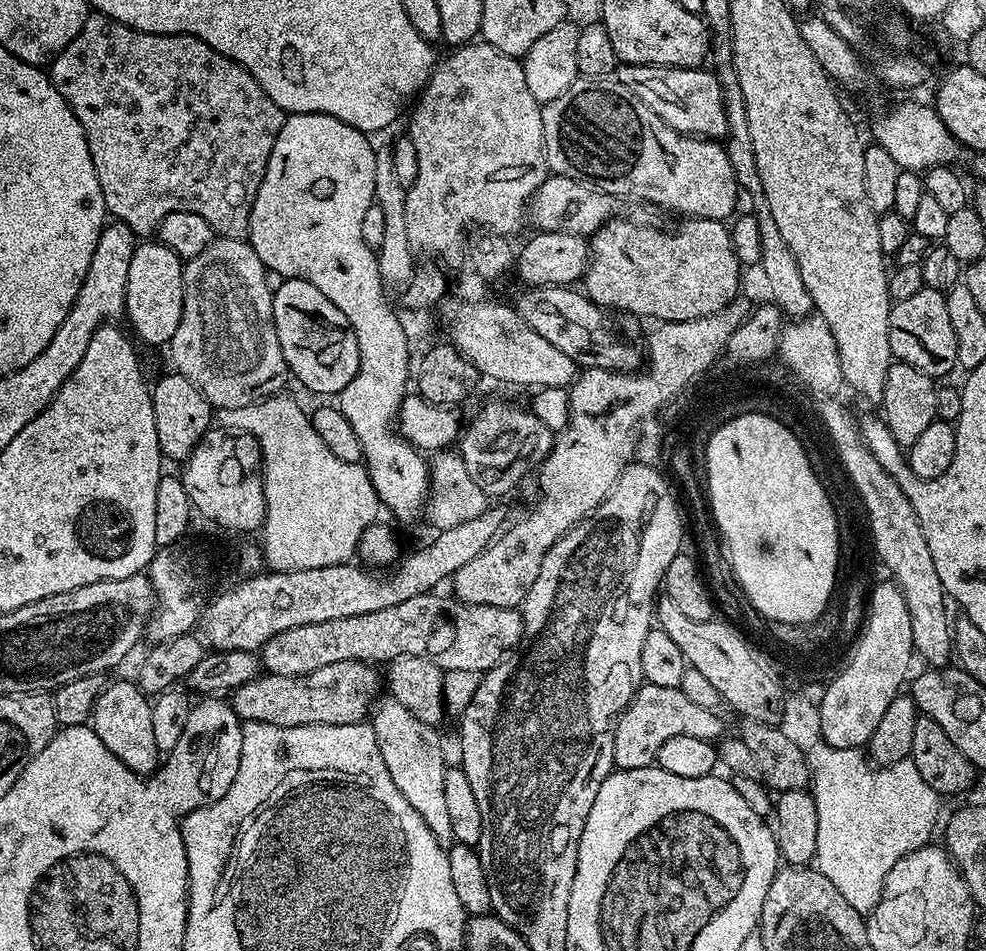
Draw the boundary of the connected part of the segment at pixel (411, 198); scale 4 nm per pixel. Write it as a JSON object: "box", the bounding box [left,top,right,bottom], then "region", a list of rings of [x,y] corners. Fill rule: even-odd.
{"box":[406,42,550,252],"region":[[[469,42],[461,44],[448,57],[441,59],[436,65],[436,70],[432,77],[424,85],[411,109],[412,121],[406,128],[407,135],[412,137],[414,150],[418,150],[418,178],[414,180],[411,187],[407,189],[406,198],[406,223],[409,234],[412,236],[413,245],[421,252],[448,252],[451,248],[456,248],[460,244],[460,239],[464,236],[464,224],[460,220],[481,220],[485,224],[485,229],[496,234],[513,234],[520,228],[519,220],[525,219],[530,208],[532,196],[542,186],[544,179],[550,174],[548,159],[544,153],[544,127],[542,126],[542,105],[530,94],[530,86],[526,86],[526,74],[523,63],[517,57],[510,54],[502,54],[494,46],[483,42]],[[420,216],[441,216],[444,220],[420,220]]]}

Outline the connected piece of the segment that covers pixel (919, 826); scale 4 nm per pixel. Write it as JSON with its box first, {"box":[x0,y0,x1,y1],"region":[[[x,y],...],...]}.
{"box":[806,742,942,914],"region":[[[816,742],[812,749],[809,747],[806,755],[808,757],[808,769],[812,771],[810,791],[814,802],[818,806],[818,846],[816,847],[815,867],[826,878],[830,878],[830,882],[834,882],[838,894],[842,894],[842,898],[846,898],[846,902],[850,902],[850,906],[854,906],[854,910],[858,910],[861,914],[869,914],[874,910],[879,899],[882,898],[884,879],[890,873],[894,864],[908,852],[918,850],[933,839],[931,838],[932,831],[935,830],[936,819],[940,816],[942,797],[939,792],[936,792],[930,786],[926,786],[922,774],[918,774],[918,766],[914,766],[911,758],[893,764],[873,766],[865,753],[859,748],[832,748],[823,742]]]}

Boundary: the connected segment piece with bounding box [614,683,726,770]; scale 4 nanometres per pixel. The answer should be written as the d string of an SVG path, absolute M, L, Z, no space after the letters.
M645 683L637 690L628 707L616 718L614 725L614 765L619 770L638 770L649 767L655 761L658 750L670 738L702 738L719 741L726 729L713 710L706 710L690 702L682 690L670 686L654 686Z

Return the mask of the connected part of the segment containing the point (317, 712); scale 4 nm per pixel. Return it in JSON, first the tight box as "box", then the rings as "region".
{"box":[231,660,382,726],"region":[[[350,660],[331,663],[298,677],[261,674],[254,682],[231,693],[232,709],[241,721],[266,722],[270,726],[310,726],[359,724],[373,711],[382,692],[382,676],[371,663]]]}

